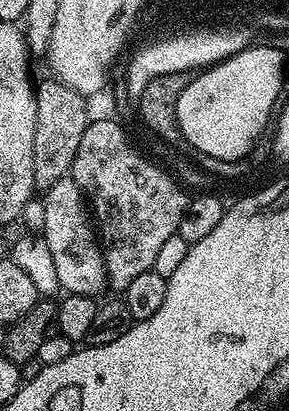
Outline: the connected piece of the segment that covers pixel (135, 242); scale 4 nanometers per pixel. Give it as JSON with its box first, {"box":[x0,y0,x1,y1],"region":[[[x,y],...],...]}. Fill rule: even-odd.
{"box":[71,120,187,291],"region":[[[116,120],[88,122],[79,142],[79,149],[75,153],[71,176],[85,194],[92,216],[99,226],[99,237],[105,254],[105,270],[109,276],[108,288],[123,291],[137,276],[143,275],[143,271],[152,269],[163,243],[177,236],[177,228],[187,204],[187,193],[180,184],[171,185],[162,173],[144,164],[133,146],[130,134],[124,128],[121,130],[117,124]]]}

